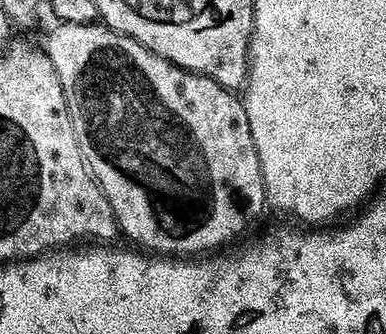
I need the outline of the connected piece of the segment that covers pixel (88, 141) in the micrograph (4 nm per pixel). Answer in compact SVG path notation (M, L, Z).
M96 22L93 24L63 24L53 25L50 37L44 43L46 57L52 62L56 74L60 78L60 86L64 90L66 109L72 118L72 126L76 130L76 142L80 142L82 156L86 160L90 173L102 188L102 193L108 198L108 202L114 211L114 217L118 219L121 235L135 240L139 249L150 254L157 254L162 258L198 258L203 254L214 254L225 244L233 242L237 236L242 236L258 220L262 208L267 207L266 187L262 184L262 171L260 170L260 158L256 154L256 142L252 142L252 130L248 126L248 114L246 105L238 100L231 89L220 86L207 76L198 76L194 72L186 72L175 66L170 60L150 52L140 42L136 42L131 36L122 36L107 28L105 24Z

